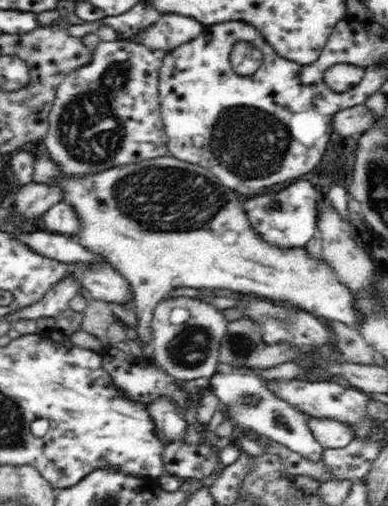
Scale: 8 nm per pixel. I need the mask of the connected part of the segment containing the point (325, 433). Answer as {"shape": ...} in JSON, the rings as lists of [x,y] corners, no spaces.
{"shape":[[[312,416],[309,423],[314,438],[318,440],[323,449],[346,447],[355,438],[354,430],[348,426],[348,423]]]}

